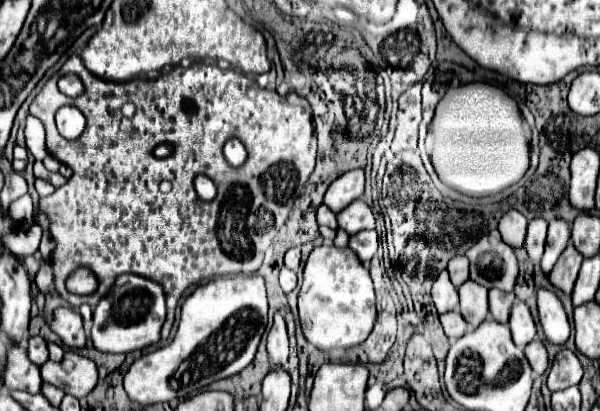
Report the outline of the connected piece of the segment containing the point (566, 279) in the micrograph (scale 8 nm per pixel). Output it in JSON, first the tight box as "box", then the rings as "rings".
{"box":[549,242,583,294],"rings":[[[569,242],[569,246],[563,250],[563,254],[559,256],[557,264],[553,266],[551,274],[549,274],[549,280],[555,288],[571,294],[573,290],[573,284],[577,280],[577,272],[579,272],[579,266],[583,262],[583,256],[581,252],[577,252],[577,248]]]}

